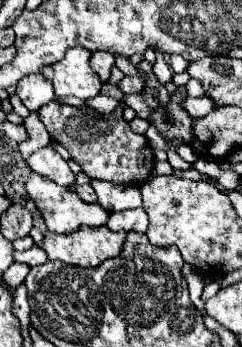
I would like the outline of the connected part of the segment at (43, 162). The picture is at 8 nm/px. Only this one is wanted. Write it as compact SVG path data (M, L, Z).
M47 145L47 147L39 149L37 153L33 153L27 159L27 163L29 163L29 167L33 171L37 171L39 175L51 179L57 185L71 185L71 183L75 183L75 175L69 169L67 161L51 145Z

